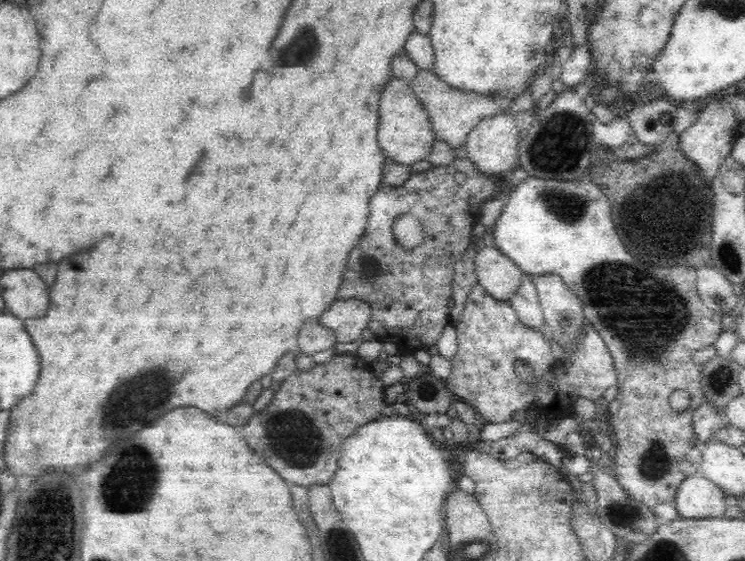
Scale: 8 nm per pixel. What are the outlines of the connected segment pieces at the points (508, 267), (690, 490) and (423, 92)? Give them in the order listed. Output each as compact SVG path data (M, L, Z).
M493 246L478 251L474 261L477 279L487 294L500 304L511 304L526 279L526 273Z
M698 474L686 476L675 488L673 503L682 519L718 518L726 510L726 495L707 478Z
M429 68L416 69L414 76L408 77L404 81L406 88L411 92L413 99L415 100L415 102L417 102L417 105L423 113L423 116L425 116L425 121L431 128L433 142L442 142L442 144L450 146L450 148L453 148L459 153L461 153L461 149L464 144L466 135L470 132L471 128L474 126L474 123L476 123L478 119L484 116L490 116L490 114L496 113L500 107L506 107L512 102L512 100L496 100L496 102L493 102L491 98L464 96L459 92L448 90L446 87L443 87L441 84L439 84L437 80L435 80L434 75L431 74Z

